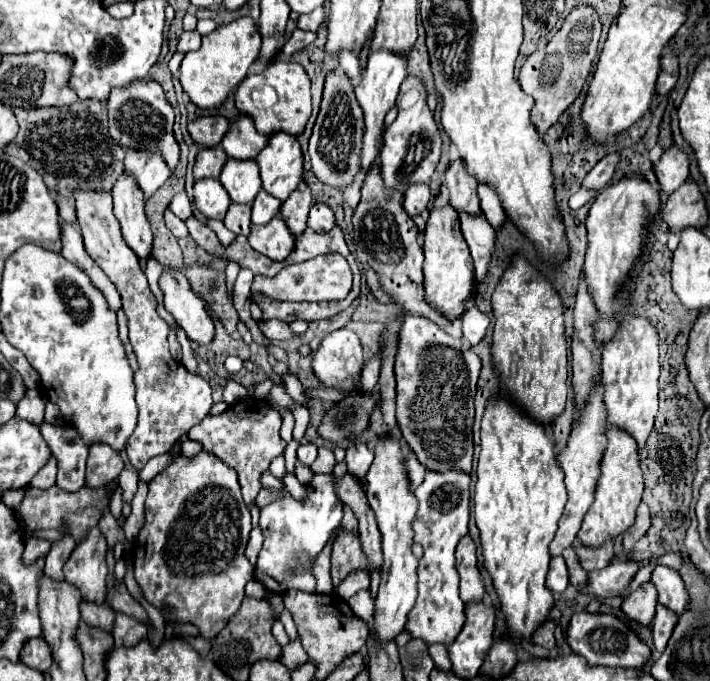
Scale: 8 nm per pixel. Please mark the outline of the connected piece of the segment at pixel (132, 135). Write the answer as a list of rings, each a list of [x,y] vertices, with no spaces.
[[[137,80],[127,88],[115,88],[107,100],[109,136],[125,150],[159,152],[171,172],[179,166],[179,144],[173,136],[173,106],[165,100],[163,88],[155,80]]]

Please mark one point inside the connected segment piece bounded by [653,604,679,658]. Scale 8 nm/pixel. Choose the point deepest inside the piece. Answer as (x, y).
(665, 620)

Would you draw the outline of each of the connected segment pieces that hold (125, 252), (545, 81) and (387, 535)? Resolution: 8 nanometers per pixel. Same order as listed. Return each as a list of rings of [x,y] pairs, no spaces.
[[[77,190],[75,204],[77,204],[77,220],[81,226],[87,254],[99,264],[99,268],[117,286],[121,294],[123,312],[127,316],[127,326],[129,326],[129,340],[139,360],[139,370],[133,376],[137,386],[135,400],[139,406],[139,422],[125,450],[129,462],[141,470],[147,464],[147,460],[169,452],[183,432],[191,430],[209,414],[209,408],[213,406],[211,386],[201,376],[189,374],[187,368],[171,356],[167,344],[169,326],[155,312],[157,300],[149,290],[145,272],[135,252],[121,238],[121,226],[113,214],[111,194]]]
[[[577,4],[565,18],[561,30],[547,42],[545,50],[535,50],[523,64],[519,72],[519,84],[535,100],[535,106],[531,110],[531,120],[539,130],[539,134],[547,132],[547,128],[553,126],[555,120],[579,96],[591,72],[599,36],[601,36],[601,20],[595,8],[591,8],[591,4]]]
[[[385,436],[379,438],[373,452],[375,452],[375,460],[367,474],[367,482],[369,482],[367,498],[371,510],[375,512],[379,530],[383,534],[385,564],[381,568],[381,586],[375,598],[375,616],[369,634],[377,644],[387,644],[403,630],[407,614],[415,606],[415,598],[417,598],[417,558],[411,552],[411,544],[413,544],[411,522],[417,512],[417,498],[413,492],[409,492],[409,482],[403,468],[403,458],[405,458],[403,444],[393,436]]]

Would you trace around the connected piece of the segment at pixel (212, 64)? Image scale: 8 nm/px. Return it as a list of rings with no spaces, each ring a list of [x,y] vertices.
[[[243,16],[229,24],[215,28],[211,34],[203,36],[203,44],[199,50],[185,54],[181,62],[181,86],[189,94],[191,102],[203,110],[219,106],[231,90],[239,86],[239,82],[247,76],[249,66],[259,56],[261,34],[253,18]]]

